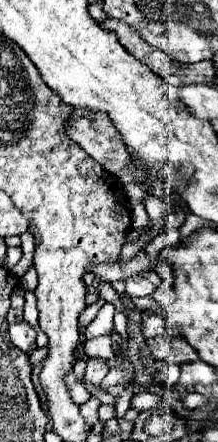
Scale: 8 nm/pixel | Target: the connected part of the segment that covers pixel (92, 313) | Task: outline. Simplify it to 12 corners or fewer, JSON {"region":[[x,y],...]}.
{"region":[[99,298],[87,306],[79,317],[79,328],[86,327],[105,301]]}

